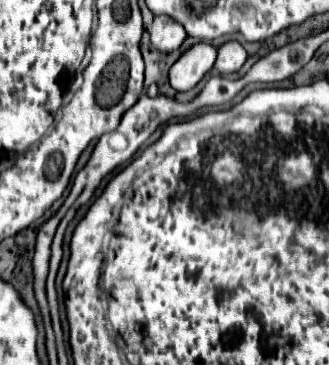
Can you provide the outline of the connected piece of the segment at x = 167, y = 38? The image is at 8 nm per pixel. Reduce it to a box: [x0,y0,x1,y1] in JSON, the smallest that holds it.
[151,16,187,54]

